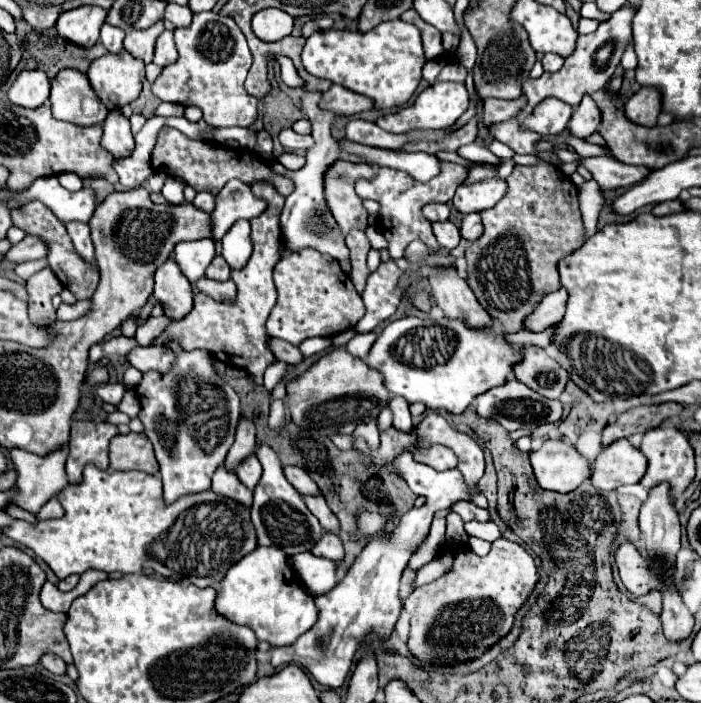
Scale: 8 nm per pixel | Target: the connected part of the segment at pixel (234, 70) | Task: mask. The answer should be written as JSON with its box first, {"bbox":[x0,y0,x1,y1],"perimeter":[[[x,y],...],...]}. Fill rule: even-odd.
{"bbox":[151,12,257,126],"perimeter":[[[199,12],[193,14],[191,26],[175,30],[175,44],[179,50],[179,60],[161,70],[159,78],[151,84],[151,92],[163,102],[199,106],[203,110],[203,120],[209,126],[251,126],[257,118],[257,98],[245,92],[243,82],[253,64],[253,56],[239,26],[231,18],[217,12]]]}

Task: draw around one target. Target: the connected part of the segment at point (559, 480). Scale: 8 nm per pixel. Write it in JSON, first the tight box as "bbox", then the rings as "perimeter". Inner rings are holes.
{"bbox":[531,440,591,494],"perimeter":[[[547,440],[541,450],[531,452],[531,466],[543,490],[561,494],[577,490],[591,476],[589,460],[561,440]]]}

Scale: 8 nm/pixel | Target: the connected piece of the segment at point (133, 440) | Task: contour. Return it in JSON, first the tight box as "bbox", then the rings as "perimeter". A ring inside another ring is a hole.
{"bbox":[109,434,157,474],"perimeter":[[[117,434],[109,446],[109,460],[113,470],[143,470],[157,474],[157,460],[153,456],[153,446],[145,434]]]}

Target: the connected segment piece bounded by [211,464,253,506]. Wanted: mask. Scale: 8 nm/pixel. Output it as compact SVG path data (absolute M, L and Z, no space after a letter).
M221 464L217 468L217 472L211 478L211 484L213 484L211 490L217 492L217 494L221 494L221 496L229 496L229 498L233 498L233 500L237 500L237 502L241 502L245 506L251 506L253 504L251 490L247 486L243 486L239 482L237 474L231 472L231 470L227 470L225 464Z

